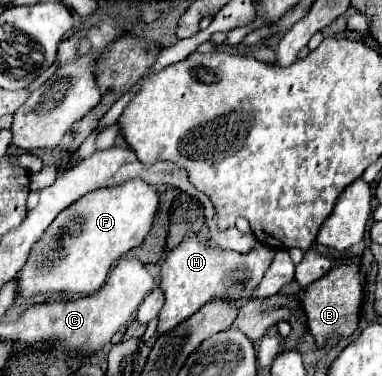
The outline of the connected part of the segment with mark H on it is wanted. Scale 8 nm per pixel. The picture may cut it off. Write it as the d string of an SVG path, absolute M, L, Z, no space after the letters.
M205 236L185 238L179 246L167 252L167 258L161 266L161 290L165 292L165 304L159 312L161 334L175 328L179 322L187 320L193 312L197 312L207 300L217 296L241 300L241 306L249 300L251 290L261 282L265 270L273 260L273 252L269 246L257 244L257 250L249 254L237 254L233 250L215 248L215 244Z

